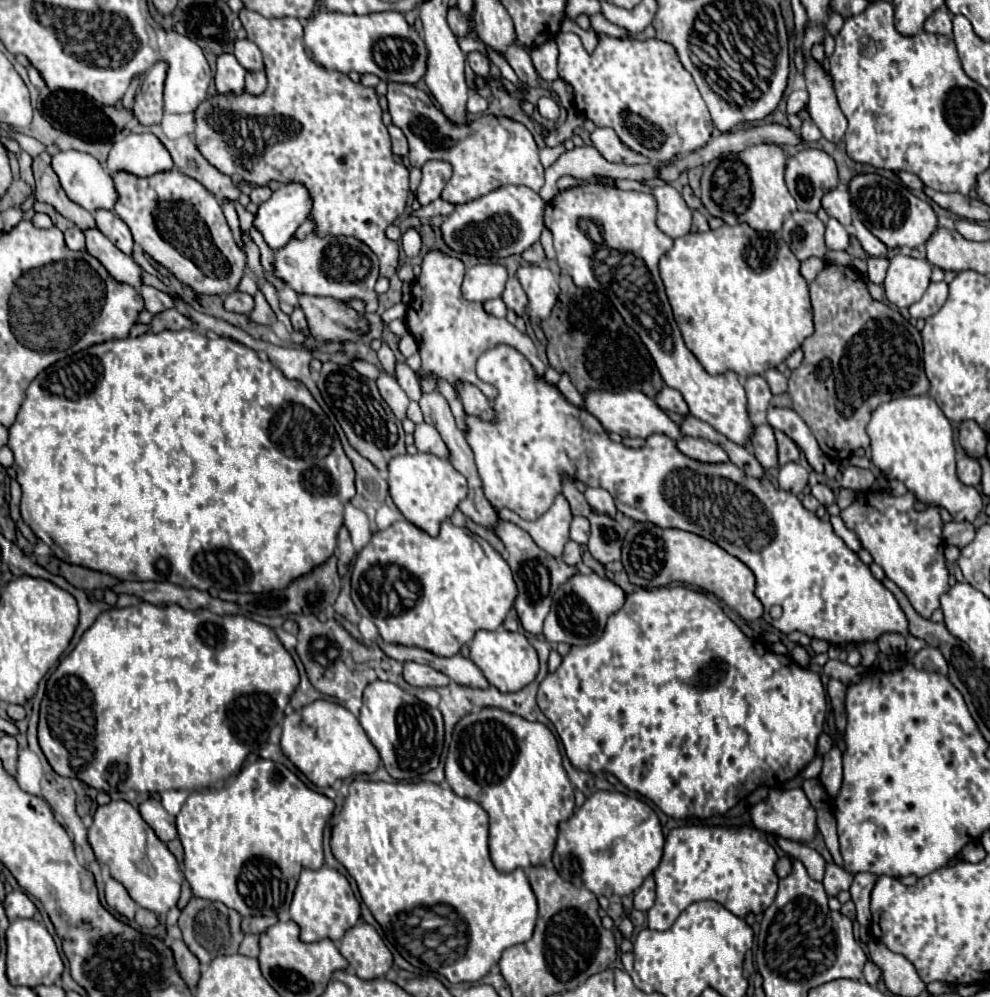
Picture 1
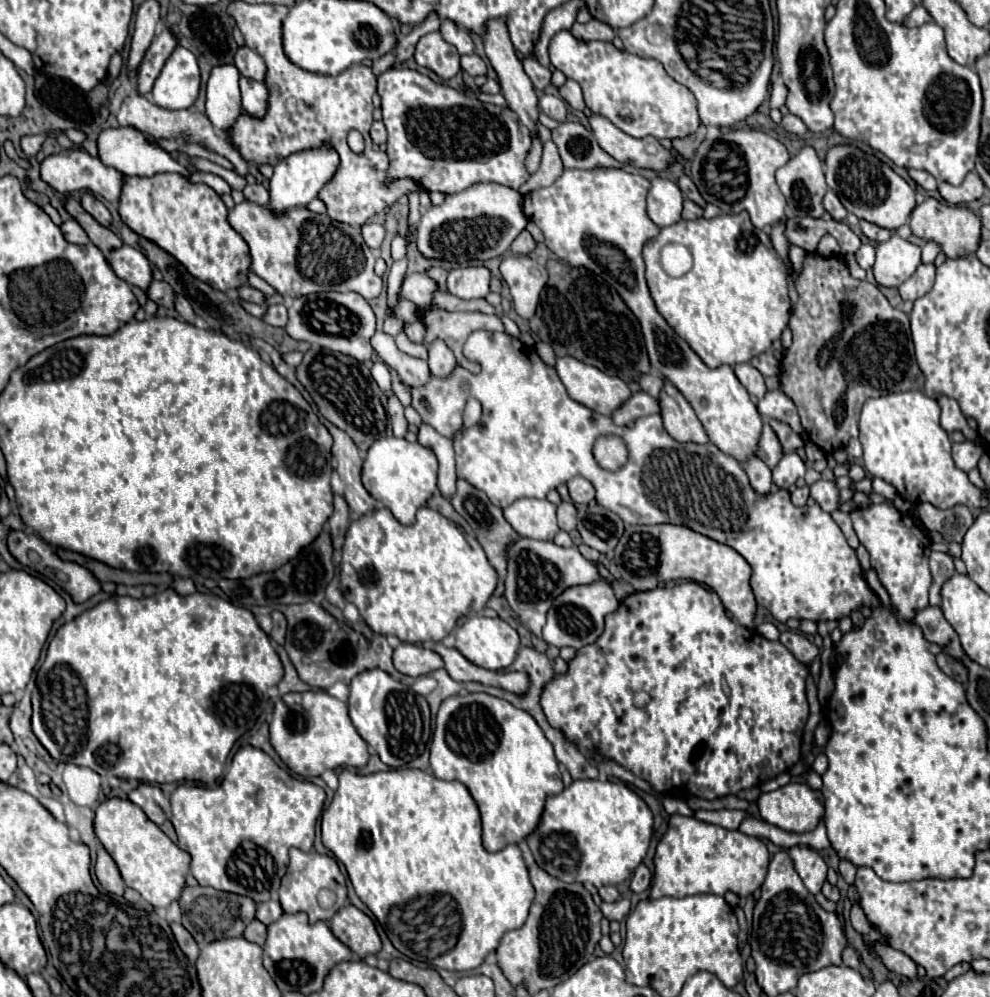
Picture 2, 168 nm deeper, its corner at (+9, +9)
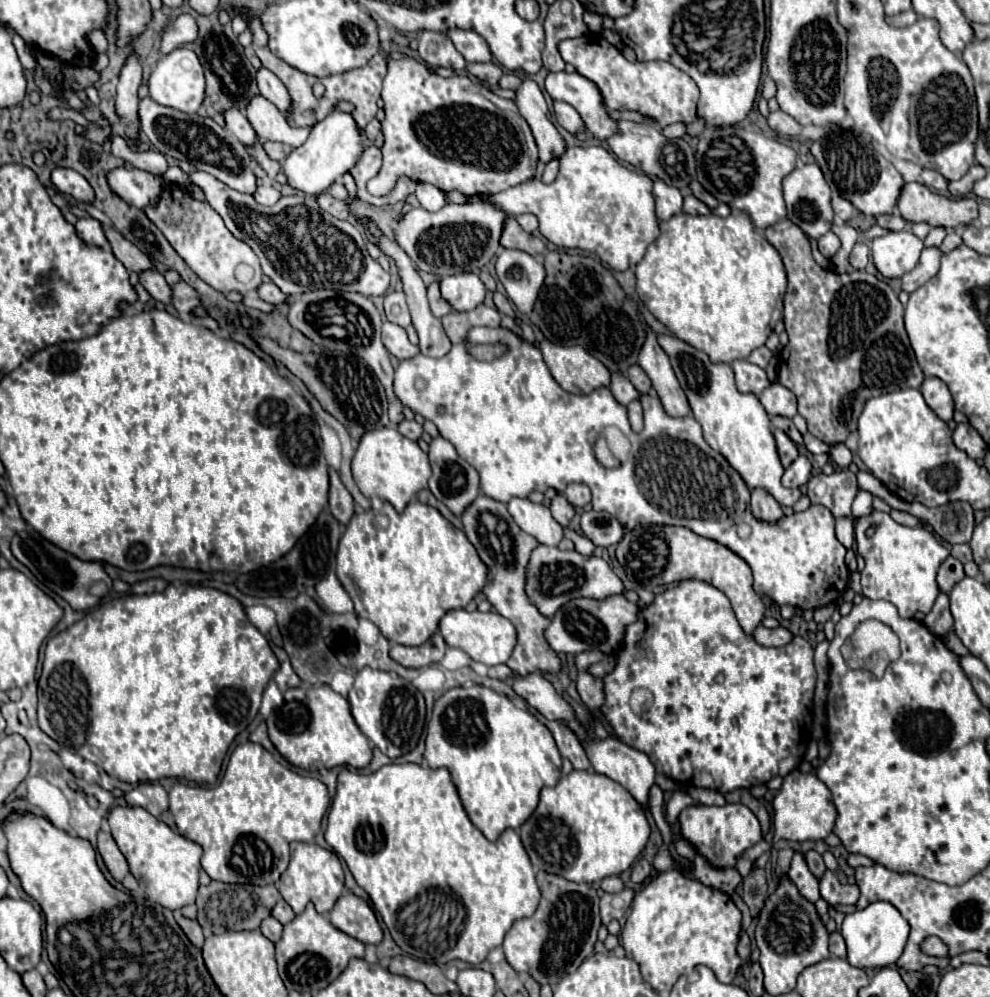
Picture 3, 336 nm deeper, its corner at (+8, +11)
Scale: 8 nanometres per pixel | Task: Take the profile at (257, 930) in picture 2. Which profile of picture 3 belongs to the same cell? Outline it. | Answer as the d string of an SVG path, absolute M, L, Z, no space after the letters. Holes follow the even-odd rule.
M268 916L266 920L262 920L262 926L260 926L260 932L268 938L268 940L272 940L272 942L278 942L280 940L280 936L282 936L282 924L276 920L276 918L272 918L272 916Z

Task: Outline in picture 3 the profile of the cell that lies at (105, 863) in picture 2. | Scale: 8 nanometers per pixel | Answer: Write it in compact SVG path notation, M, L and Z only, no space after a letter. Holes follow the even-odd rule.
M104 830L98 832L98 852L100 852L106 868L110 870L110 874L116 880L124 880L124 876L128 874L128 862L110 832L104 832Z

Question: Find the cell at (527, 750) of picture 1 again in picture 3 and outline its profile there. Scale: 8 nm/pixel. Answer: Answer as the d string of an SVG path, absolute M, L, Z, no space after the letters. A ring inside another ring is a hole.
M478 684L452 688L436 700L428 722L424 758L430 768L448 768L468 818L488 840L496 840L506 828L520 828L538 806L540 790L544 786L554 786L562 768L562 758L550 730L528 710L516 708L504 694Z

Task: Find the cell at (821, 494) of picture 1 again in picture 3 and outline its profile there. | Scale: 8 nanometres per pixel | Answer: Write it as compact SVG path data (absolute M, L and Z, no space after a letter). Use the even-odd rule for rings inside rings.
M836 470L830 476L816 474L808 482L808 498L812 504L826 506L834 518L852 516L850 506L858 494L856 474L850 470Z

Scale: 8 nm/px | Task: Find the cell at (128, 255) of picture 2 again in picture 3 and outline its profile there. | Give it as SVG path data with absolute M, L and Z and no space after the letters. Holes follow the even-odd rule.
M148 270L140 274L140 284L148 290L148 294L162 304L172 304L172 288L168 286L168 282L164 280L164 276L160 272Z

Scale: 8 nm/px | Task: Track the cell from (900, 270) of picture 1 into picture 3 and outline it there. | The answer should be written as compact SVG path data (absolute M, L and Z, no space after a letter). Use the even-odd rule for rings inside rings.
M888 232L872 240L872 262L886 278L900 278L910 272L924 248L924 242L912 232Z

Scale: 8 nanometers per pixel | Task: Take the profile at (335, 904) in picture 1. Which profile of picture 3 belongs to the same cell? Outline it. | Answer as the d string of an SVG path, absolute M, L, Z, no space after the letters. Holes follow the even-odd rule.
M292 842L290 844L290 864L280 876L280 894L300 914L308 902L314 902L320 914L330 912L334 902L344 892L344 872L338 856L314 842Z

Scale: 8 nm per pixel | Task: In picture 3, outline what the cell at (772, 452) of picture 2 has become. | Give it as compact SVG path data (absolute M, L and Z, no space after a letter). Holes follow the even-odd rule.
M774 430L774 438L776 438L776 444L778 444L778 454L780 454L782 466L788 468L798 458L798 448L782 430Z

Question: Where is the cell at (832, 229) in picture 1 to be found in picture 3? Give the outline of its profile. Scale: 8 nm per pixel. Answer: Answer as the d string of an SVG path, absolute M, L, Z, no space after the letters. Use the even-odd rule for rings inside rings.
M826 232L826 234L818 240L818 248L820 248L820 252L830 260L830 258L840 250L840 240L838 240L838 236L836 236L834 232Z

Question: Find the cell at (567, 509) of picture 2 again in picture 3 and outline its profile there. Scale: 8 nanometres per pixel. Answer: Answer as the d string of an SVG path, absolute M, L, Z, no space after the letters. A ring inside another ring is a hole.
M556 494L550 502L550 512L554 516L554 520L560 524L560 526L568 526L568 522L572 520L574 516L574 508L572 504L562 496L562 494Z

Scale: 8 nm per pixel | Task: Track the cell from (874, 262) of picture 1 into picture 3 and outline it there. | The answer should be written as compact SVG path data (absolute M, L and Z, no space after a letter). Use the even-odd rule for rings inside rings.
M856 244L852 254L850 254L850 266L856 270L864 270L864 266L868 264L868 248L864 244Z

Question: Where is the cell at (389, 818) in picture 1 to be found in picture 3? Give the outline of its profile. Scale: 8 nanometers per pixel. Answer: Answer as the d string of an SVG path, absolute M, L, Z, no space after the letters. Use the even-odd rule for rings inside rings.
M391 763L374 774L342 768L338 792L328 812L326 842L344 858L358 886L368 892L394 942L406 954L424 962L464 960L474 966L480 964L488 950L502 944L518 918L534 914L540 900L534 868L518 834L508 828L508 836L498 836L490 842L464 812L446 768L432 770L415 763Z

